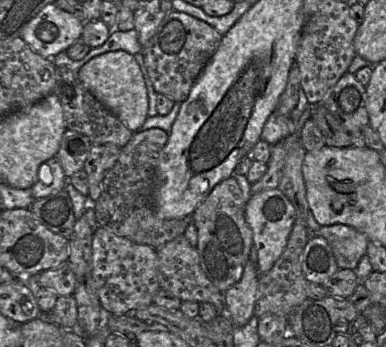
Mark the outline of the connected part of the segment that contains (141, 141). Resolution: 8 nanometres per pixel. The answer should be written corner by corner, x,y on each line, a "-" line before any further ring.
151,128
133,134
121,148
115,165
106,172
102,193
93,203
98,226
138,244
158,249
169,241
184,234
191,217
181,219
160,219
153,208
156,186
156,167
159,155
168,141
169,133
160,128

